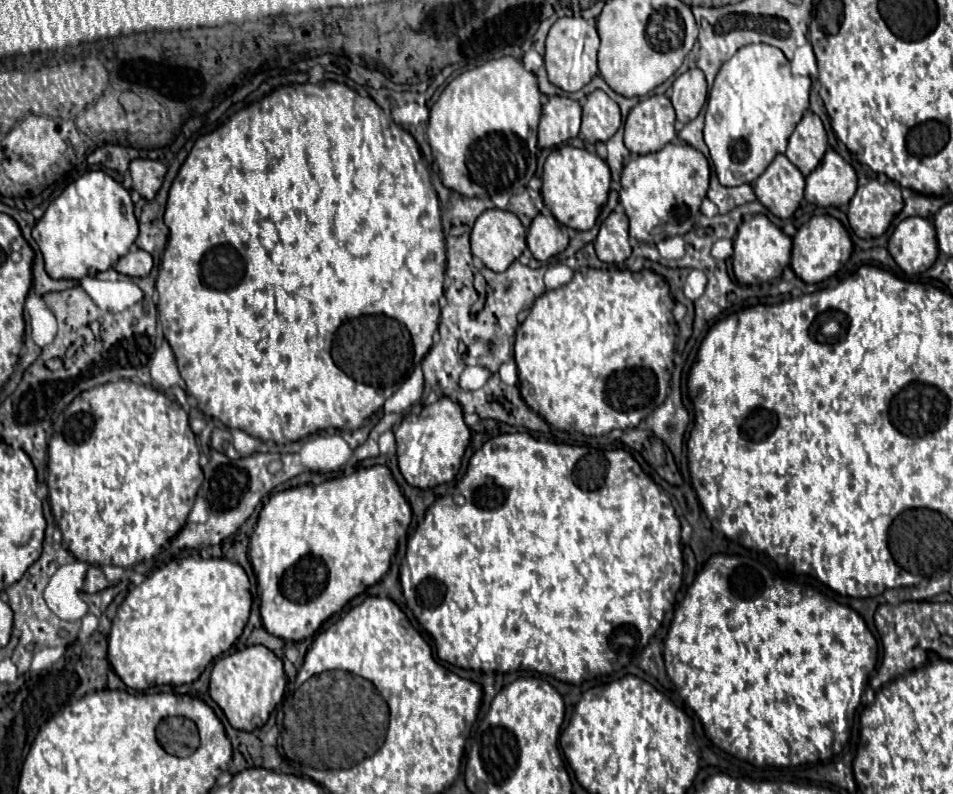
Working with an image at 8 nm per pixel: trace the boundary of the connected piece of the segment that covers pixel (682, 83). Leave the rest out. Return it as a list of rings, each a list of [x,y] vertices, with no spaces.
[[[693,67],[693,69],[681,73],[673,81],[669,99],[675,107],[679,123],[693,121],[707,101],[707,83],[705,83],[703,71]]]

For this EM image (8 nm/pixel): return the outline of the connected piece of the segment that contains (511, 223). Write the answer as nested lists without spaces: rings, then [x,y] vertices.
[[[489,209],[483,215],[479,215],[479,219],[475,221],[475,227],[471,231],[471,251],[491,271],[499,273],[505,271],[525,249],[527,249],[527,231],[517,219],[517,215],[513,215],[511,211]]]

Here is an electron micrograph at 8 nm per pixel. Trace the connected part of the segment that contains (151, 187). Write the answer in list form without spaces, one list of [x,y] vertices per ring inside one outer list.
[[[135,159],[135,161],[131,161],[129,171],[131,171],[131,179],[133,179],[133,189],[141,197],[151,201],[163,183],[167,167],[161,161]]]

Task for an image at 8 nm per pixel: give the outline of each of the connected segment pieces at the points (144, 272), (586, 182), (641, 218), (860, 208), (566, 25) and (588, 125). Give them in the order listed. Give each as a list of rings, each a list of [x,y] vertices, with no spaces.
[[[133,249],[117,261],[115,269],[127,277],[147,277],[153,269],[153,257],[143,249]]]
[[[561,145],[547,157],[541,179],[543,179],[541,187],[543,203],[555,215],[555,219],[559,219],[559,223],[575,231],[587,231],[595,225],[601,207],[607,203],[611,183],[611,171],[599,155],[589,153],[587,149]]]
[[[667,143],[657,153],[631,159],[621,173],[619,201],[631,221],[631,239],[659,243],[659,239],[685,235],[699,217],[699,205],[709,187],[709,163],[701,151],[687,143]]]
[[[871,179],[869,183],[857,187],[857,193],[849,203],[849,225],[853,233],[863,239],[881,237],[903,205],[901,187],[897,183]]]
[[[563,17],[557,19],[547,35],[547,51],[545,51],[545,69],[549,73],[549,81],[555,87],[561,87],[567,93],[579,91],[585,87],[595,75],[599,75],[597,67],[597,51],[599,51],[599,35],[594,19],[581,17]]]
[[[593,91],[583,105],[583,123],[581,133],[585,141],[597,143],[607,141],[621,127],[621,111],[619,105],[605,95],[603,91]]]

